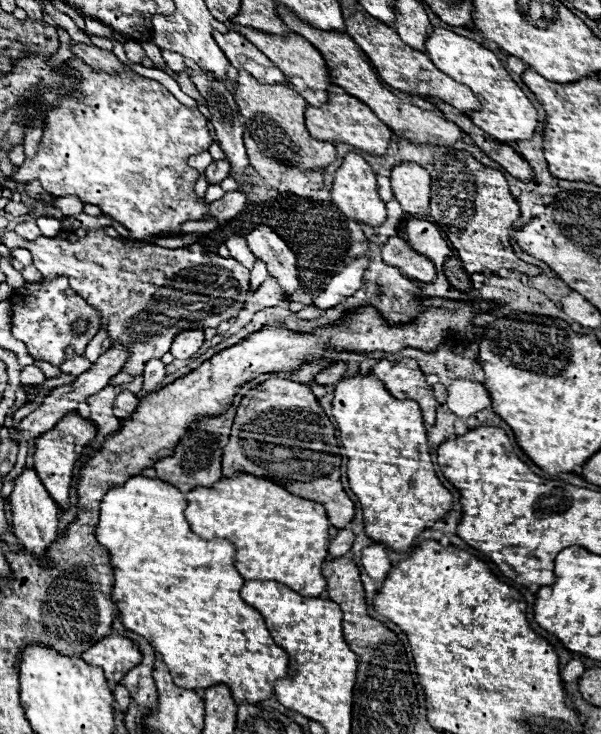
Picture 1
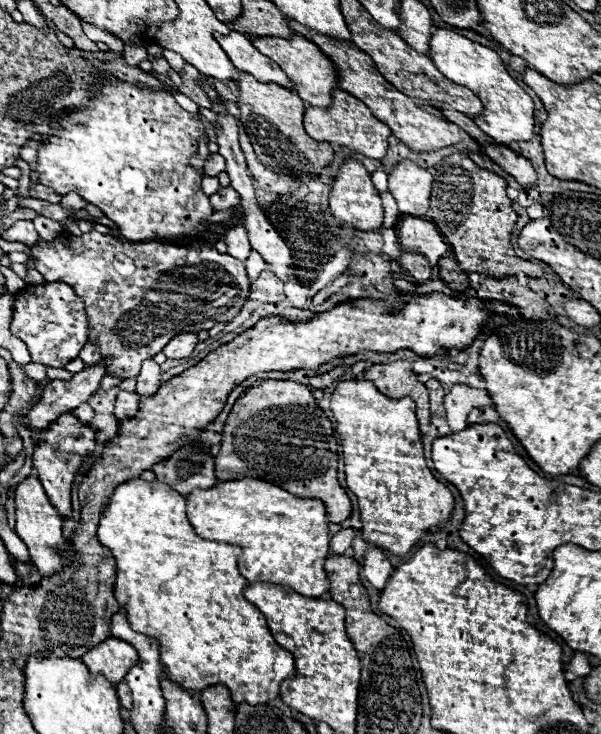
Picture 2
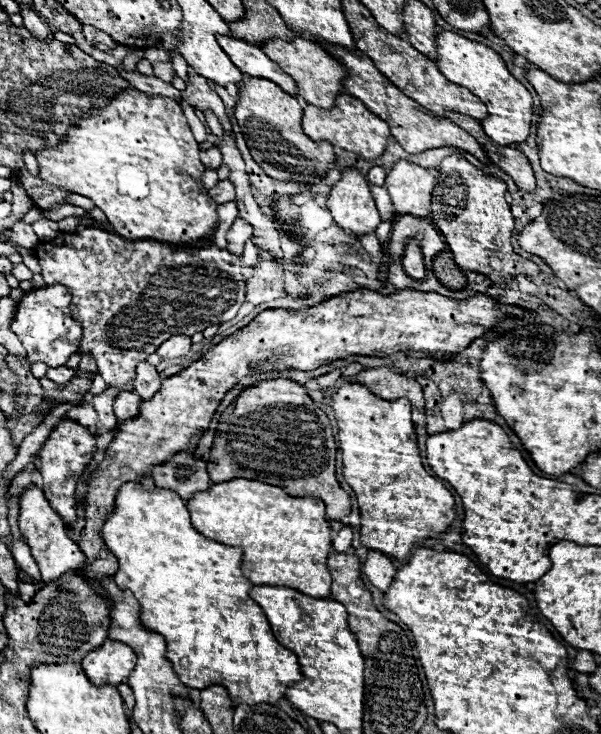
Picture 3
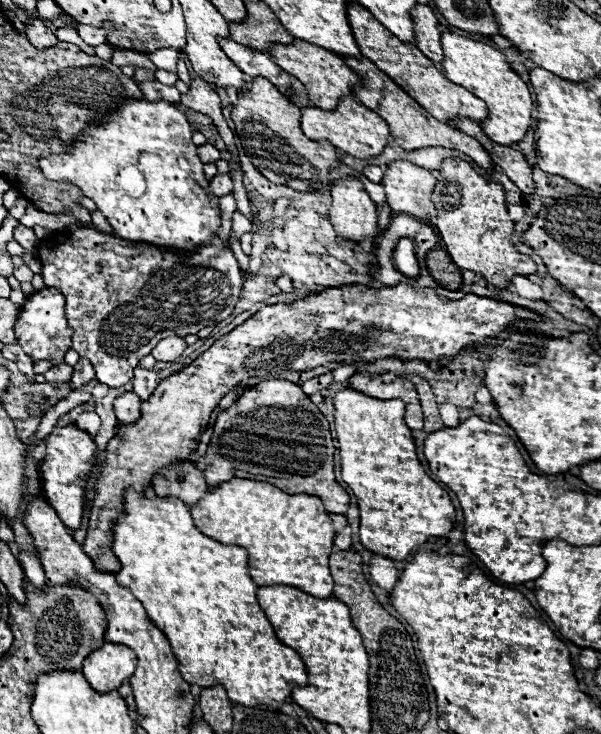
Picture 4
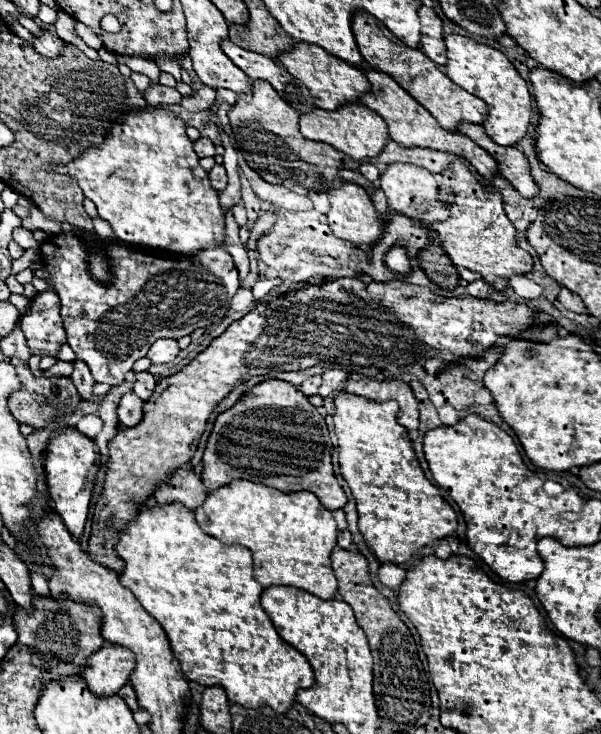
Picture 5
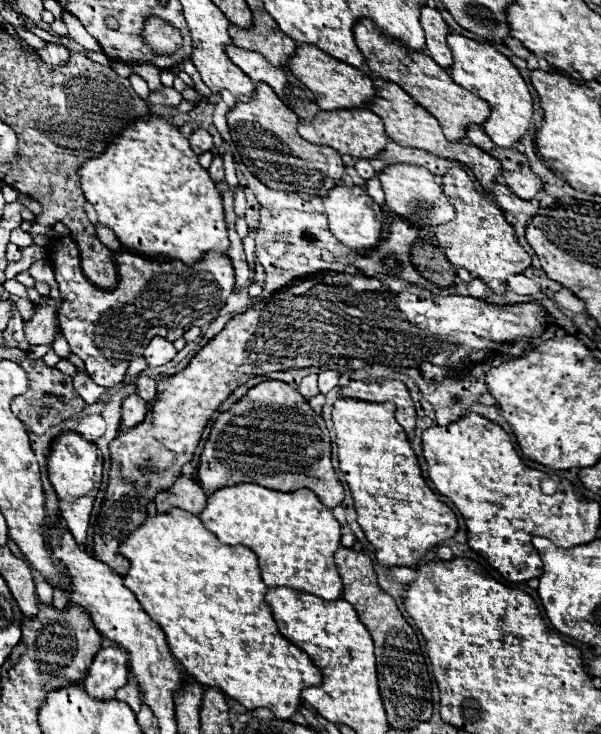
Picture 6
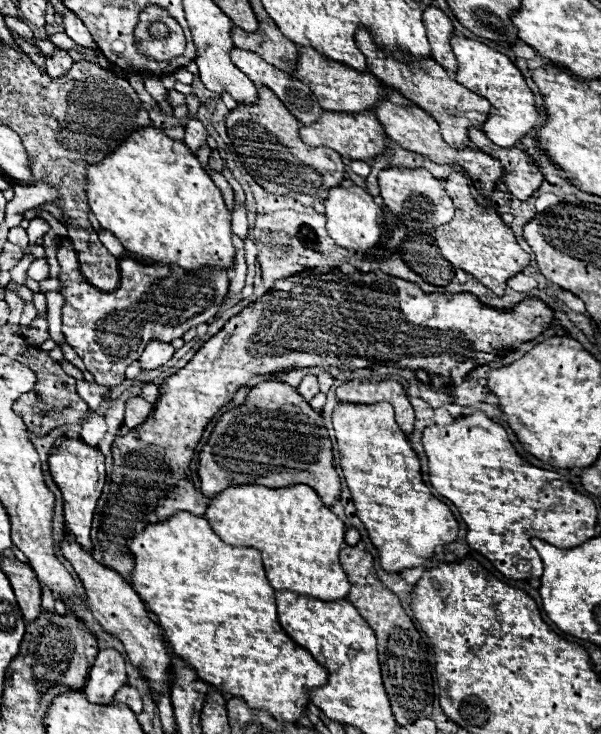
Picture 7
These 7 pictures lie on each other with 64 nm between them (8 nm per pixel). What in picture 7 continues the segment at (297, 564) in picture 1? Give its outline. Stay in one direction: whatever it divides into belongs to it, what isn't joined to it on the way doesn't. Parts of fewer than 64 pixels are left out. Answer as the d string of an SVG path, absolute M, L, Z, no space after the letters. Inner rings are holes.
M258 484L230 486L210 500L204 518L226 544L250 546L262 554L266 578L274 590L294 590L298 594L314 596L326 602L346 598L350 582L338 562L338 552L344 544L344 524L336 514L330 512L330 508L322 504L318 494L310 486L298 484L292 488L278 488L278 490Z

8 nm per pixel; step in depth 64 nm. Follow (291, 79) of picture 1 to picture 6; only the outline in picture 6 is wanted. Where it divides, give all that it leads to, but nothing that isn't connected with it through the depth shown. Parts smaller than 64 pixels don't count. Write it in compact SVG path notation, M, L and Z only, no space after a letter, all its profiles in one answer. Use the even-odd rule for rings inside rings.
M298 44L296 54L288 58L288 70L314 92L316 104L328 112L344 110L344 108L362 108L368 100L372 100L376 92L372 80L364 72L348 64L342 64L332 56L326 56L326 52L310 44Z

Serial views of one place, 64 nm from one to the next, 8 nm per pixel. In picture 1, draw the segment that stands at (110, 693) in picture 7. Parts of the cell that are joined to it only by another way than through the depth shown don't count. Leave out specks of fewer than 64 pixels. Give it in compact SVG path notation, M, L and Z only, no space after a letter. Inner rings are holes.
M112 632L82 652L82 660L92 666L100 666L106 680L122 680L128 670L142 662L142 652L130 638Z

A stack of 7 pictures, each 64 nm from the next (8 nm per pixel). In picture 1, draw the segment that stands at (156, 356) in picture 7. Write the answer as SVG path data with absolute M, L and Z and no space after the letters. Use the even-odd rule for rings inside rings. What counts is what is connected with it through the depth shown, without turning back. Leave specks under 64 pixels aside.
M196 328L196 330L186 330L186 332L180 332L176 338L174 338L174 344L170 348L170 354L178 360L186 360L186 358L192 358L200 346L204 342L204 328Z

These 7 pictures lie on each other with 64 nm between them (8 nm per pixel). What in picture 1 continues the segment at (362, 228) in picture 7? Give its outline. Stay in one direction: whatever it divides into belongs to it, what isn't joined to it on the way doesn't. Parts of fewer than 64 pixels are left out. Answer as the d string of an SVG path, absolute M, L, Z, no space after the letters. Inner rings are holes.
M354 152L344 156L342 166L334 174L332 202L350 220L358 220L358 222L364 222L370 226L380 226L386 220L386 204L380 200L380 196L376 192L376 172L362 156L358 156Z

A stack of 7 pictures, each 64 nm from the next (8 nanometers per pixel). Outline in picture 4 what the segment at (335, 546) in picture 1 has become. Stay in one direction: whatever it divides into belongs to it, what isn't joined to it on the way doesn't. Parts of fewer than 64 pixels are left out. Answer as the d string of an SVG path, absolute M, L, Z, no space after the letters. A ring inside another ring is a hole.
M350 526L342 528L342 530L336 534L334 546L336 546L336 550L348 550L348 548L350 548Z

